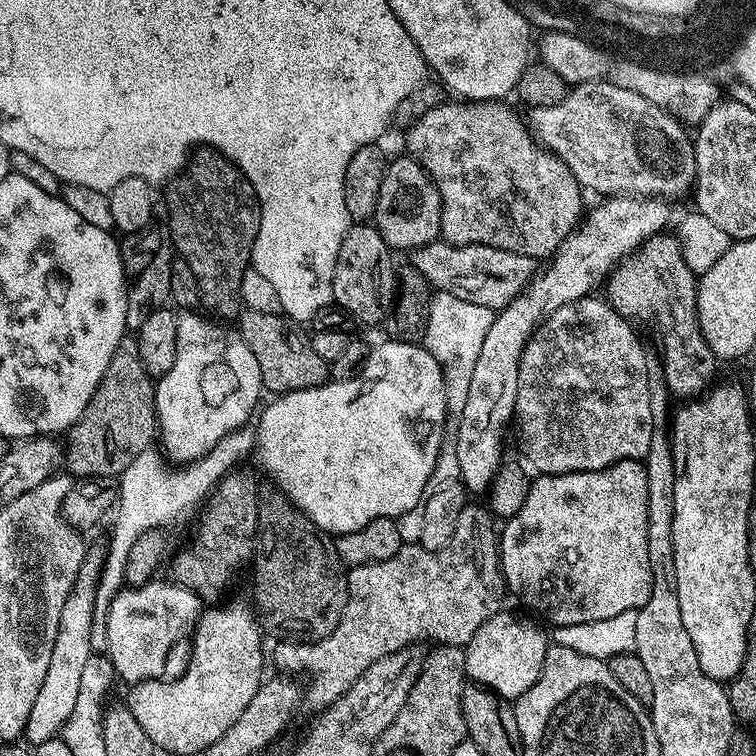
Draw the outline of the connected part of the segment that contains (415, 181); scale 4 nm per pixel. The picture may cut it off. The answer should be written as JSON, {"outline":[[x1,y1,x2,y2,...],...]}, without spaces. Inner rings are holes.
{"outline":[[401,154,388,165,382,178,382,190,378,194,378,206,374,223,389,249,397,253,411,253,414,248,421,248,441,239,442,202,436,189,436,183,430,174,413,157]]}

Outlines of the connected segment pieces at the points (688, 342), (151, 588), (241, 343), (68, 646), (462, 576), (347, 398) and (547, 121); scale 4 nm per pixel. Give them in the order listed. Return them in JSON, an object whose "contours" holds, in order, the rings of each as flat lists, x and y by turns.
{"contours":[[[672,234,652,236,645,244,640,245,635,252,631,252,630,255,624,257,612,269,606,280,606,288,608,286,606,300,617,314,629,322,652,320,657,334,660,335,658,357,664,367,665,384,671,395,676,398,678,396,684,396,680,398,702,396,709,388,713,387,714,381,717,379,715,376,718,358,710,350,698,322,697,283,697,273,692,272,690,266,686,264,686,258,682,256,680,241]],[[153,578,147,584,125,586,110,602,109,617,106,618,107,655,112,659,115,675,121,681,124,679,125,685,159,677,160,671,168,664,172,647,179,640,187,641,201,623,200,597,164,580]],[[184,312,177,317,178,337,174,365,166,375,159,377,156,384,157,423,162,426,172,424,172,452,176,456,185,452,188,458,206,455,226,433,251,421,261,403,260,392,262,393,258,361,239,331,225,323,198,315,200,314,196,312]],[[89,547,84,554,84,561,78,570,78,578,66,598,66,606,62,606,62,618,58,618,58,638,54,638,54,654,50,654,50,670,46,670,46,678,42,678,42,690,38,690,38,698,34,698,34,707,30,710,30,718,24,727,23,739,35,746,50,738,61,735,61,729,74,710,74,702,78,697,78,686,81,685,82,670,86,660,92,655,90,638,91,622,94,614,96,584,104,566,105,549]],[[469,502,464,505,462,514,456,523,456,533,454,538,447,546,437,552,426,550,419,544,403,544,398,550,398,554,394,554,394,558,386,558,386,562,370,562,363,564,357,568,351,569,347,573,348,580,348,604,345,607,345,612,342,614,341,621,338,622,337,629,334,630,328,637,322,637,320,640,313,640,311,642,299,642,300,644,280,644,276,648,276,664,277,669,283,670,288,674,300,674,296,672,305,672,306,675,312,676,312,681,306,684,306,704,317,710,328,708,336,699,342,694,346,694,346,690,350,690,350,686,354,682,358,682,358,678,365,670,370,667,376,660,382,659,384,656,394,654,398,650,415,645,417,642,424,642,420,640,436,640,437,645,443,646,445,644,455,644,457,646,467,646,474,634,477,633,478,628,496,612,501,611,500,604,506,597,506,585,504,583,504,575,500,573,500,550,498,547,498,532,494,527,492,529,493,521,490,519,489,513,483,507,479,508,475,502]],[[385,339,385,344,375,345,372,348,370,358,366,362,366,370,358,374,353,380,332,380,317,386,317,388,303,388,293,392,285,392,277,395,273,404,265,403,258,416,256,425,256,444,254,459,260,463,260,468,269,476,271,483,281,492,288,495,289,499,301,509,313,521,321,533,332,532,333,537,342,534,350,534,350,530,362,530,366,522,374,522,383,516,393,518,414,510,414,506,422,503,426,490,426,482,430,482,430,474,438,462,438,454,445,447,444,427,448,424,450,413,446,402,446,386,444,375,438,366,438,362,429,354,427,348,419,343,403,344,401,341]],[[611,79,591,80,585,84,575,85,569,91,567,96,562,98,562,102,558,102,558,106,542,106,541,108,533,108,527,113,526,123,533,136,548,149,553,152,556,157,564,163,570,170,570,174,574,174,574,178,580,184,581,189,587,190,589,193,601,192,601,197,609,196,654,196,657,198,673,198,672,196,684,196,693,191,696,183,696,145,693,137,690,135,689,129,685,127,667,110,660,108,658,105,650,102,649,98,644,98,641,93,634,93,632,90,623,89,613,83]]]}

